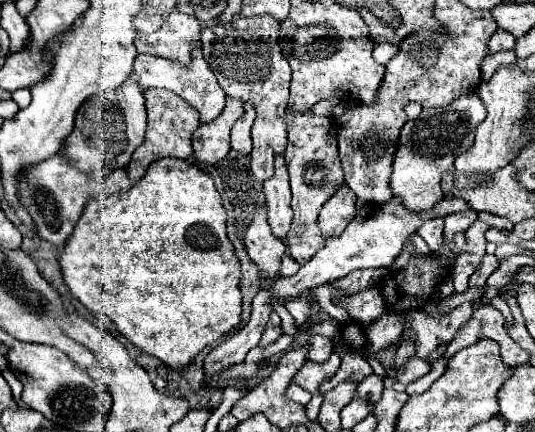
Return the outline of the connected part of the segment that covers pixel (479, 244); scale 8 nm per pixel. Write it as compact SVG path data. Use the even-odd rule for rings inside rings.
M475 221L467 233L465 233L465 249L457 255L453 271L451 271L451 279L453 279L453 287L455 293L467 291L469 287L469 277L477 271L477 267L481 265L482 258L486 253L487 241L485 238L485 231L489 229L487 223L483 221Z

